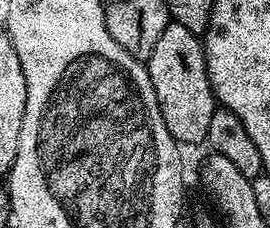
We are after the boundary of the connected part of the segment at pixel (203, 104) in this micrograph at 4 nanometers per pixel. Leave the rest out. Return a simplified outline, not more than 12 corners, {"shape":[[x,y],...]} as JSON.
{"shape":[[169,23],[147,67],[178,145],[204,145],[215,97],[198,33]]}

